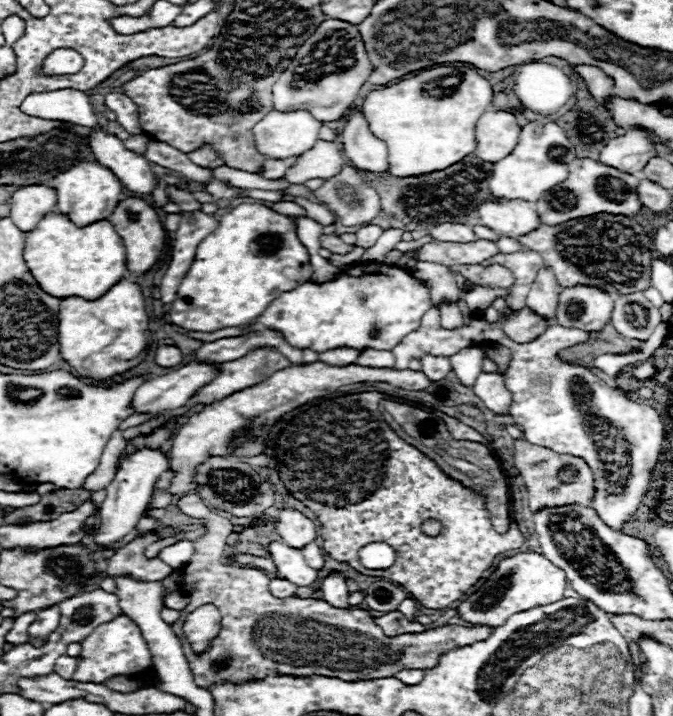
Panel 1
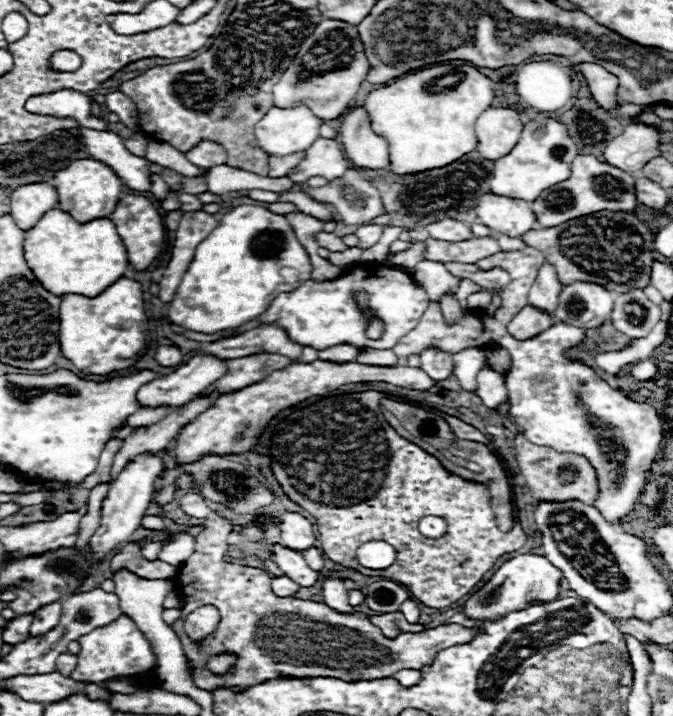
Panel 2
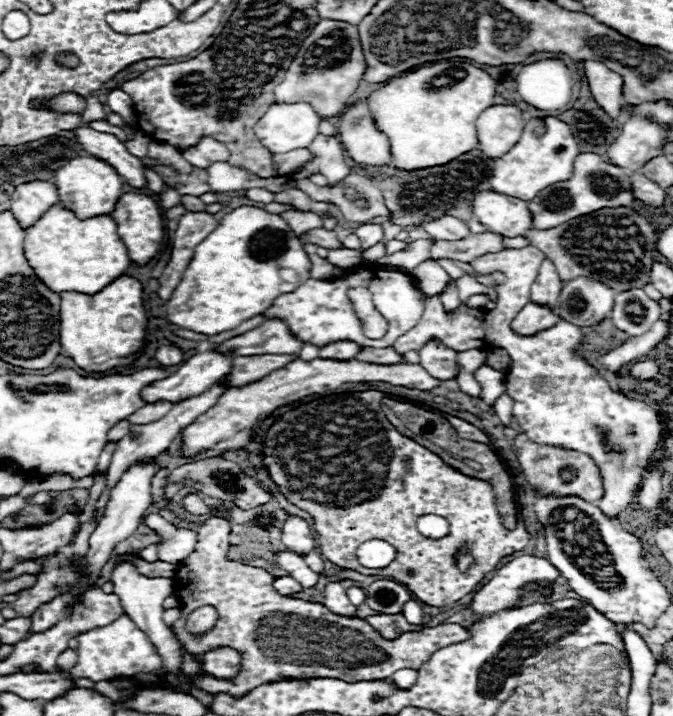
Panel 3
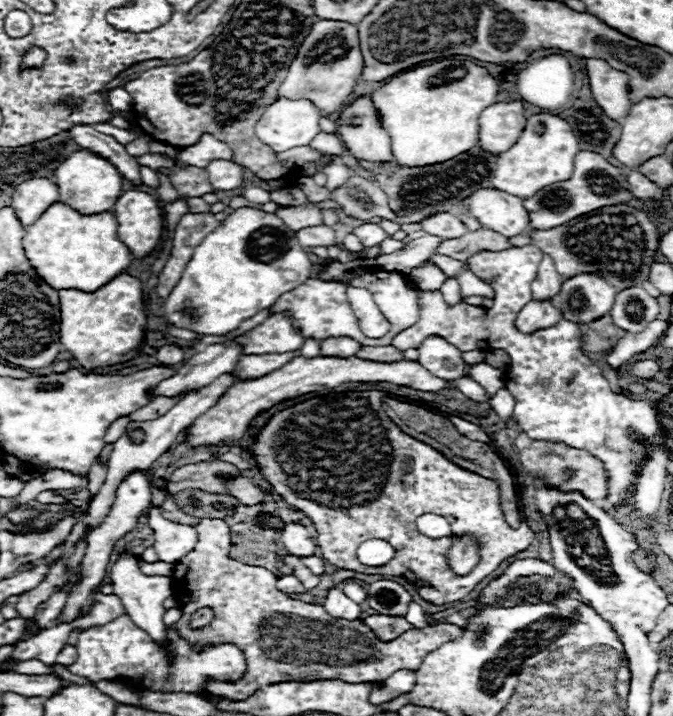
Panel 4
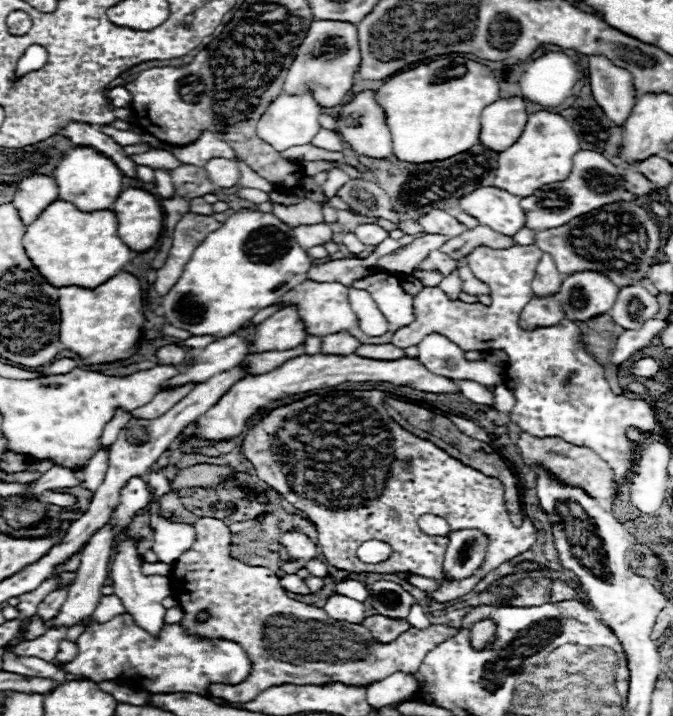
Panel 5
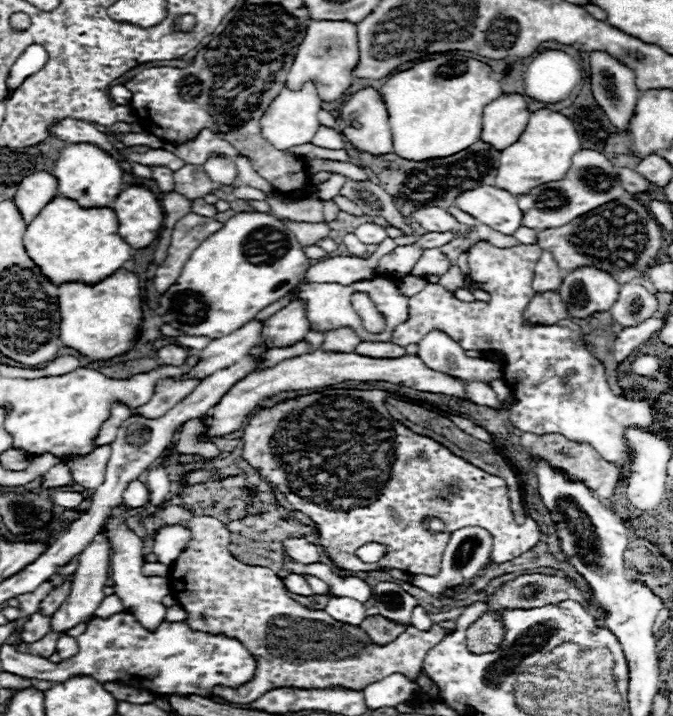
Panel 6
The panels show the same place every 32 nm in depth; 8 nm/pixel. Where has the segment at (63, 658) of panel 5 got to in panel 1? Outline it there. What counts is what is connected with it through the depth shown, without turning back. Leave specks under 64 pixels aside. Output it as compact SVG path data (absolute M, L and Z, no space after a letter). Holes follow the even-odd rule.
M60 656L56 660L56 666L54 666L54 672L58 672L58 676L62 676L64 680L70 680L72 674L76 670L76 658L70 658L70 656Z

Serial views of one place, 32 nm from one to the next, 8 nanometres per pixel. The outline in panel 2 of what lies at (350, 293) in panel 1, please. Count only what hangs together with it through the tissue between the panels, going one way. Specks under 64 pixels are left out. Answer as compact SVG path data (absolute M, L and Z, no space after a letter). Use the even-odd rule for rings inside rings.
M364 264L354 266L336 280L316 282L306 280L294 292L284 292L270 304L270 308L258 318L262 324L278 324L286 330L288 338L302 346L324 350L338 344L352 344L356 348L394 348L394 344L412 328L418 326L422 312L426 312L430 298L426 290L414 282L406 272L398 268L386 268L386 264ZM366 290L370 294L370 312L360 310L352 292ZM376 316L384 322L384 334L378 340L366 336L370 318Z

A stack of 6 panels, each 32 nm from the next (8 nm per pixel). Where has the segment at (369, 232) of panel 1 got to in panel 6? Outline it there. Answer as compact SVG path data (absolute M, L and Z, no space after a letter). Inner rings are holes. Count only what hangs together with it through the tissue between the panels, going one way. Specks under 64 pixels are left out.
M362 224L362 226L356 228L354 234L364 244L380 244L386 238L386 228L378 226L378 224Z

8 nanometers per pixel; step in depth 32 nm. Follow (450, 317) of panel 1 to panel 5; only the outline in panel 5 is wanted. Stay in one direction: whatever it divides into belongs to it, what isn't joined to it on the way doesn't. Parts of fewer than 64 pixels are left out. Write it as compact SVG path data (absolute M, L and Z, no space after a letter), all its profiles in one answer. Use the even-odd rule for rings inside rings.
M456 269L449 274L444 276L442 282L440 283L440 288L446 293L447 297L451 300L458 300L460 287L462 286L462 281L459 277L459 271Z

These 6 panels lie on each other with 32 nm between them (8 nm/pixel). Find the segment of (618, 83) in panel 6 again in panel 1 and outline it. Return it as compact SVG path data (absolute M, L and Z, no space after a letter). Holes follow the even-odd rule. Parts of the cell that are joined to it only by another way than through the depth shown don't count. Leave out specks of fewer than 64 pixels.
M576 66L572 68L576 74L580 74L580 78L586 82L590 94L602 104L606 102L608 96L612 96L612 80L600 70L600 68L594 68L594 66Z

